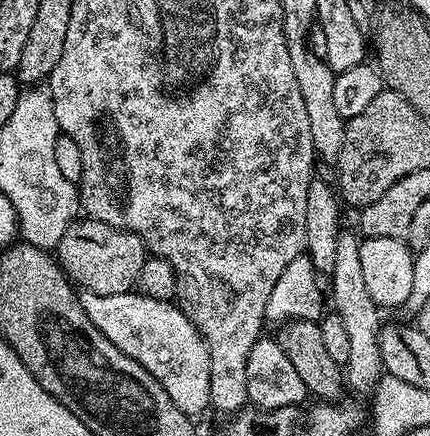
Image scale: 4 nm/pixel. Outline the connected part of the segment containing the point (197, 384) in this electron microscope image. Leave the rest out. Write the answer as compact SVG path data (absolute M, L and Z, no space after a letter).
M140 292L115 296L86 293L84 297L79 303L94 328L138 362L161 385L175 408L190 416L210 409L209 353L189 317L172 301L160 302Z

